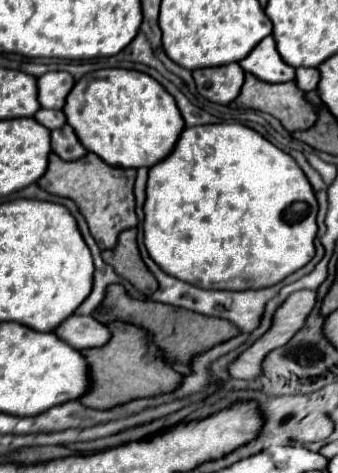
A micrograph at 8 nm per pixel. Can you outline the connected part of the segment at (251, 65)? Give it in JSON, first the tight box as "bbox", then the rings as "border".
{"bbox":[239,37,295,83],"border":[[[265,37],[245,59],[239,61],[239,65],[243,67],[243,71],[253,73],[261,81],[285,83],[295,79],[295,67],[287,65],[281,59],[273,37]]]}

